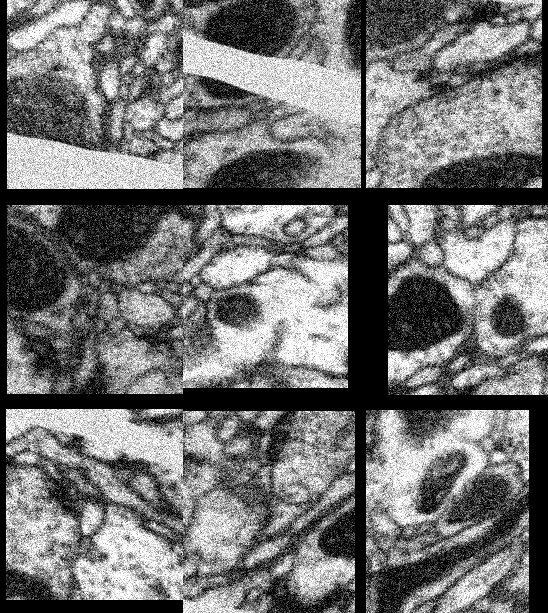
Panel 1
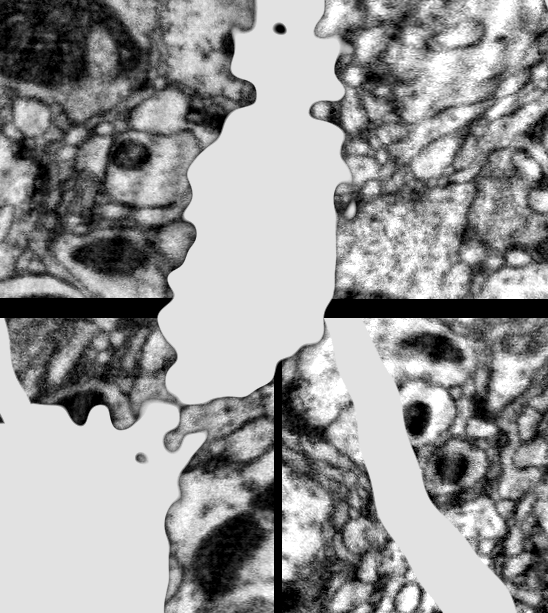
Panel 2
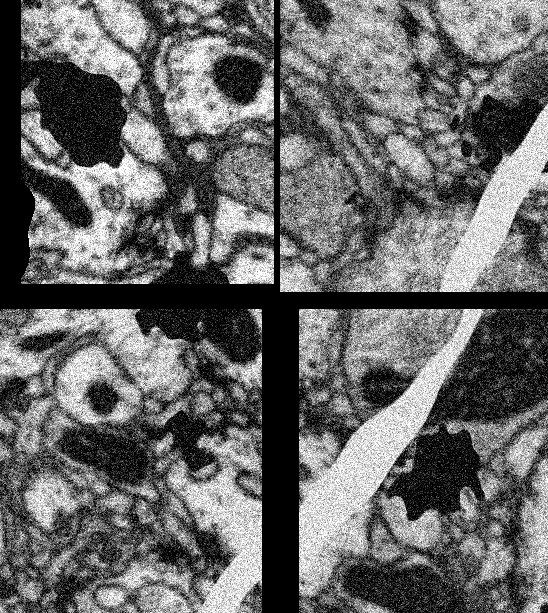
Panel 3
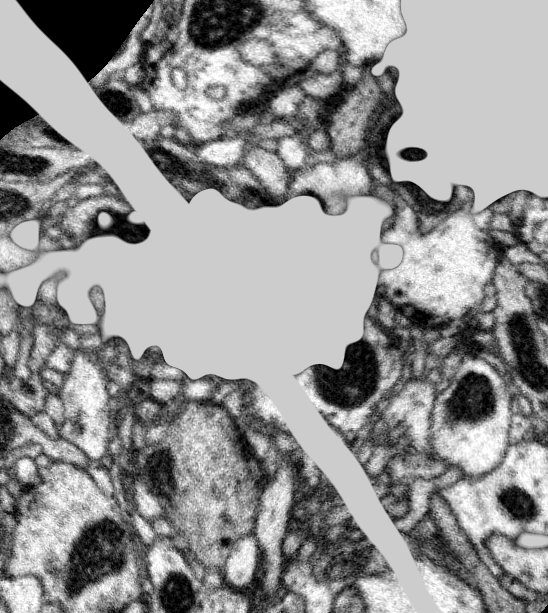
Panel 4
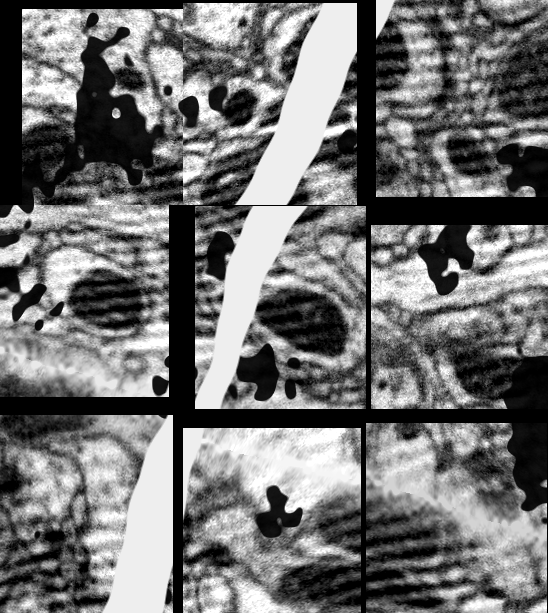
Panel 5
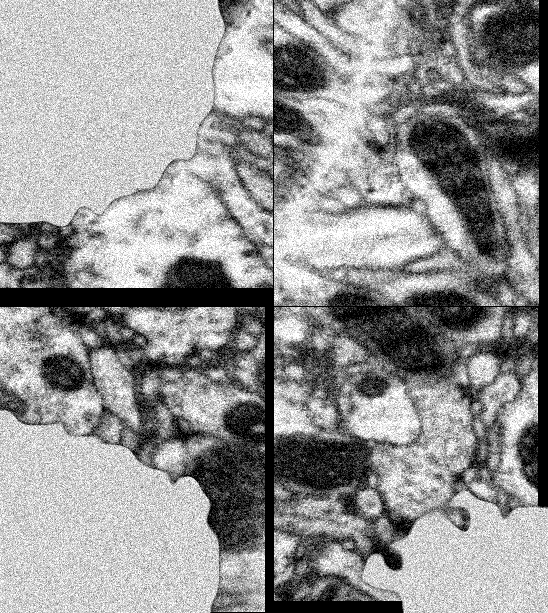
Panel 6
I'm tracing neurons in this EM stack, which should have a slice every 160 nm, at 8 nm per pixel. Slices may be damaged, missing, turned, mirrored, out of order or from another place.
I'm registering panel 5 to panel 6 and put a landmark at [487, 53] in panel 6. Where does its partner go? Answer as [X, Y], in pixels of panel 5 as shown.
[526, 89]

